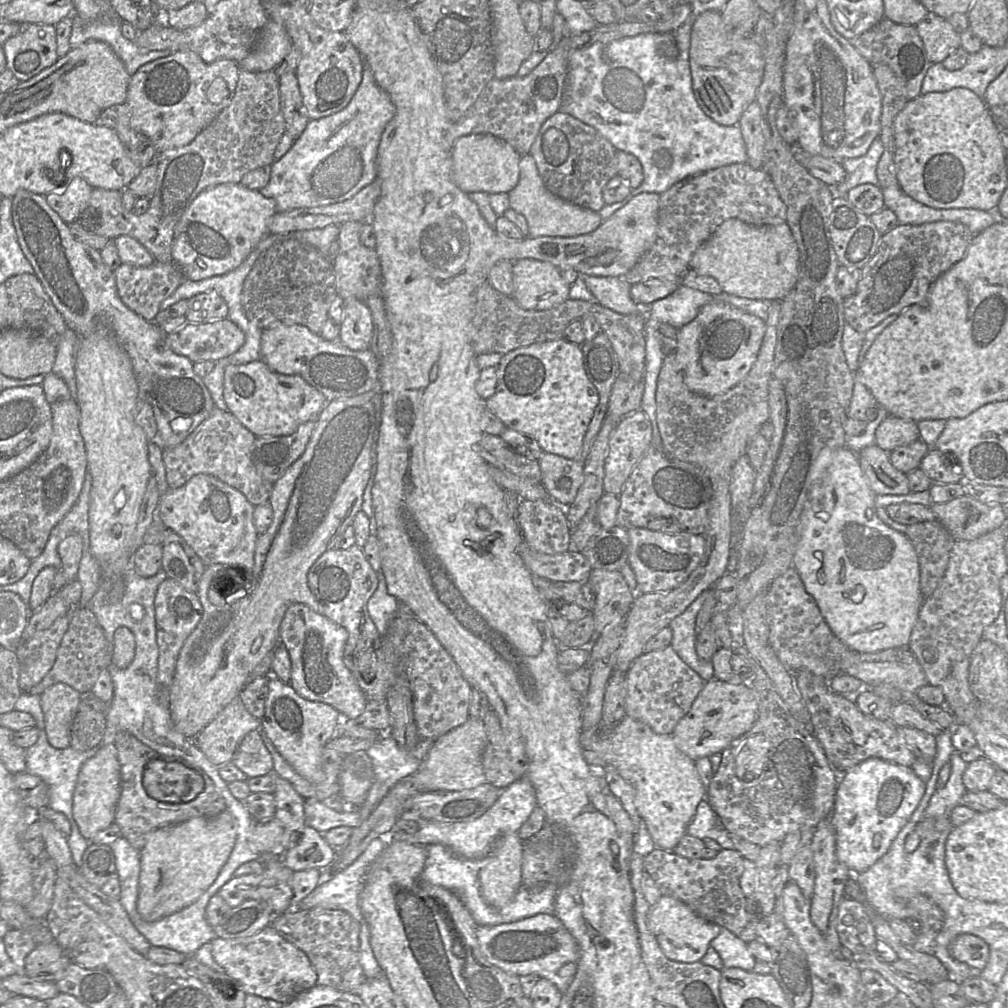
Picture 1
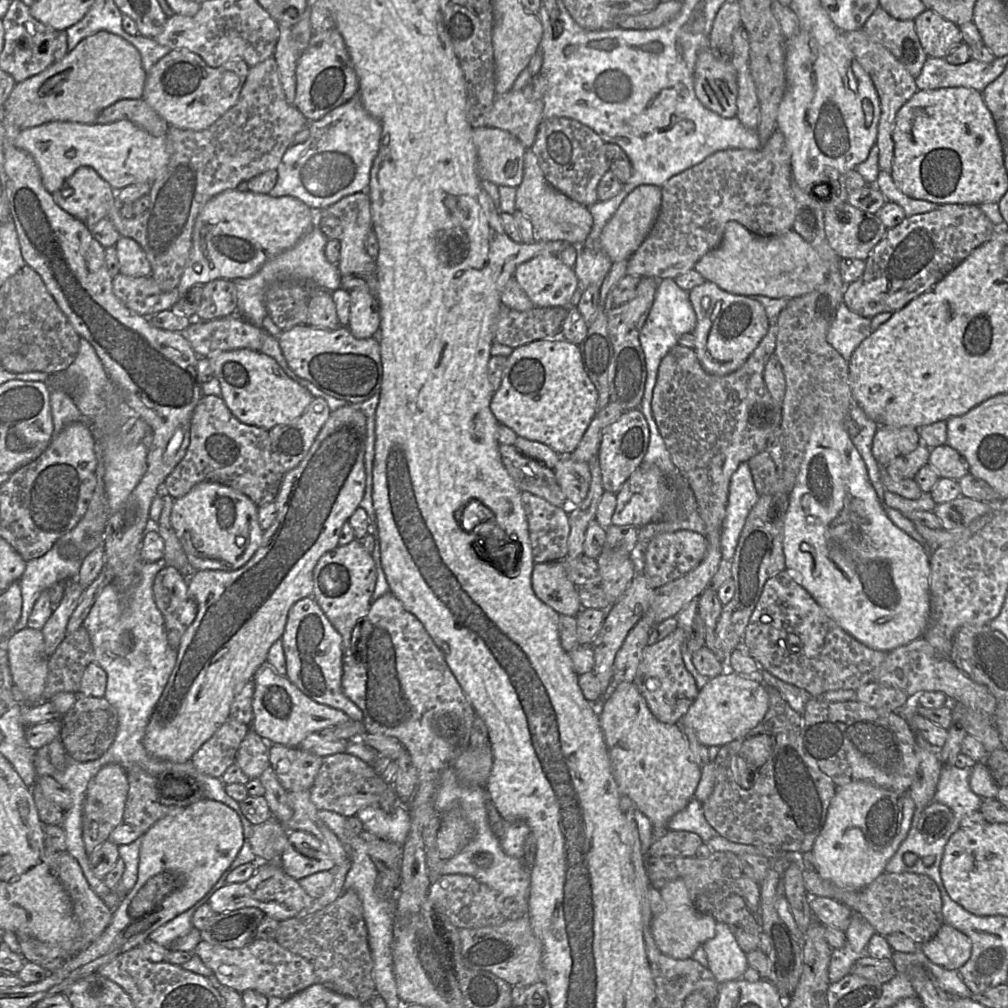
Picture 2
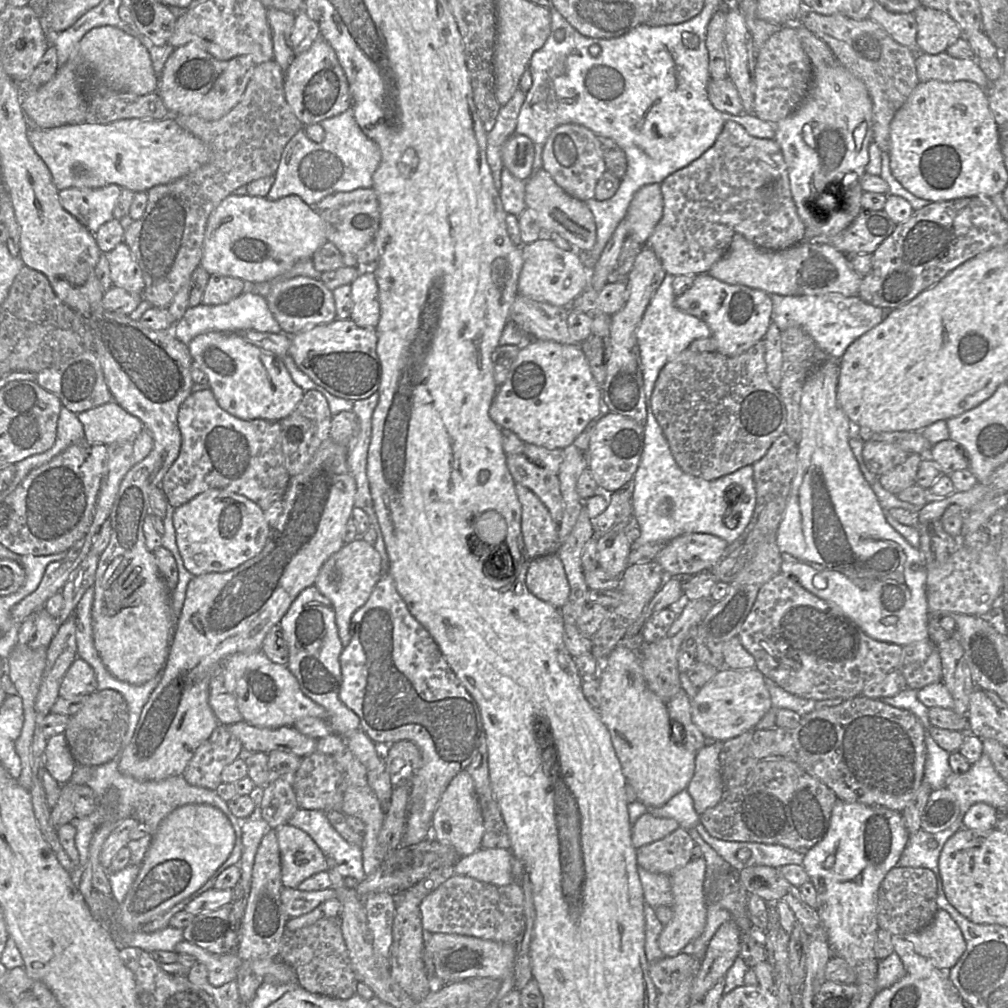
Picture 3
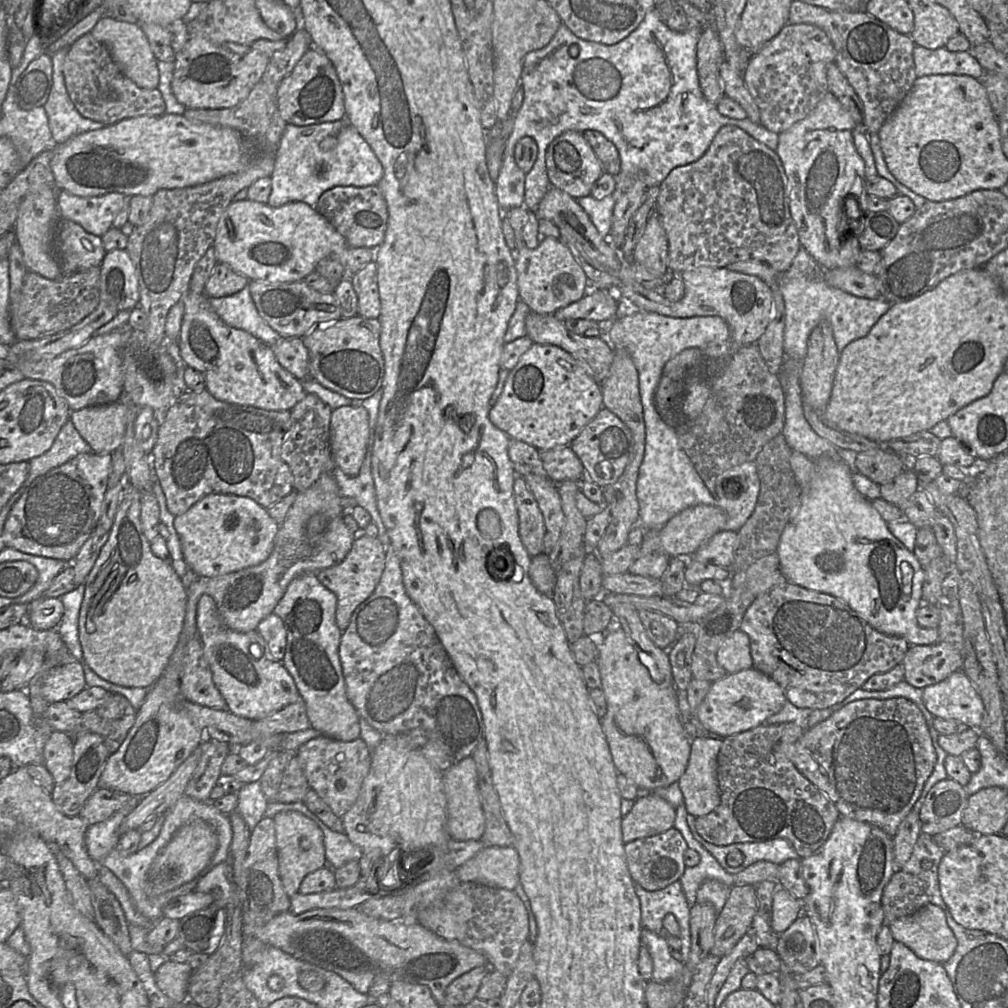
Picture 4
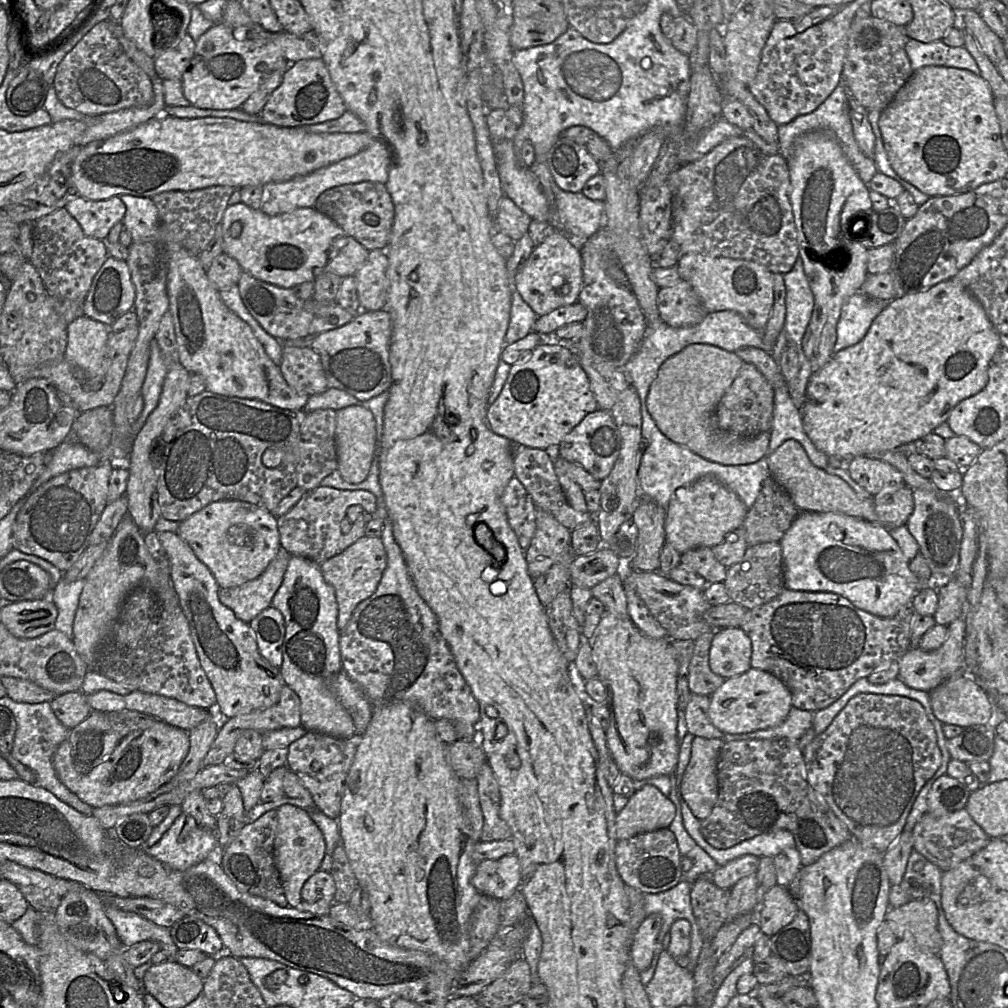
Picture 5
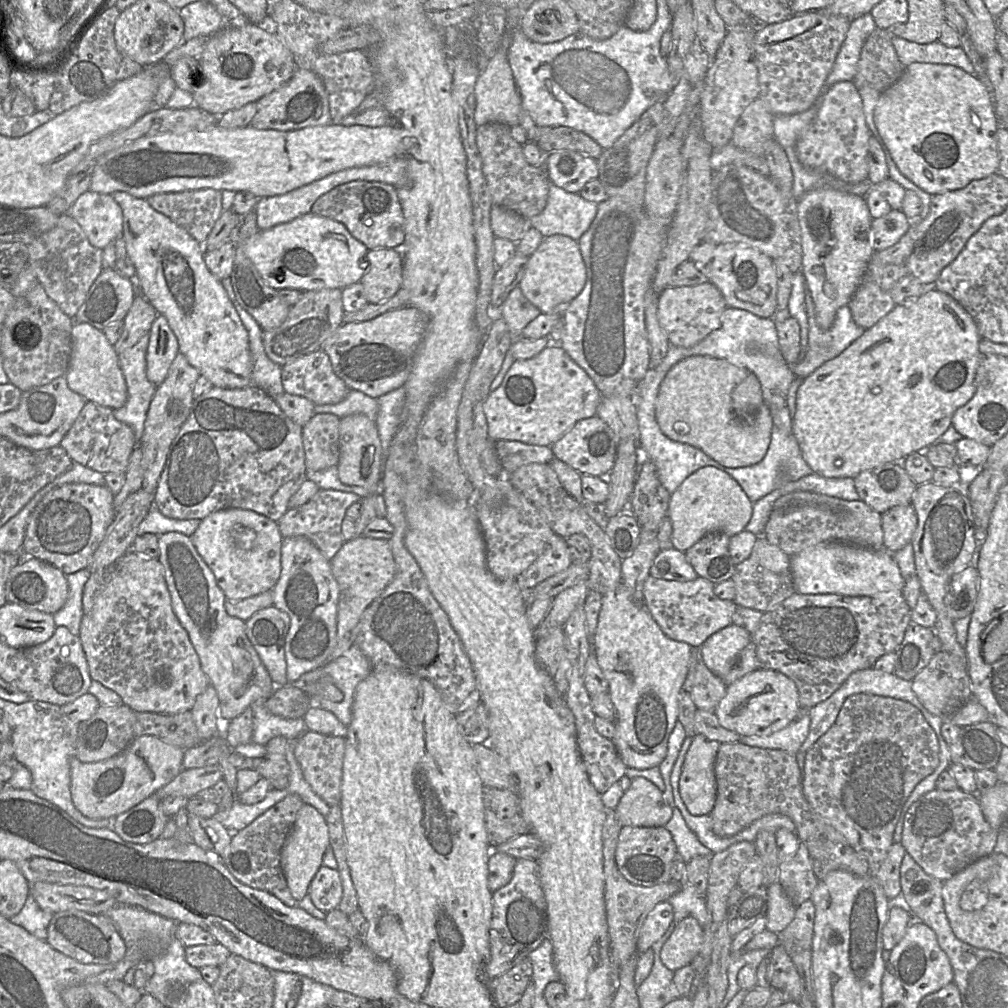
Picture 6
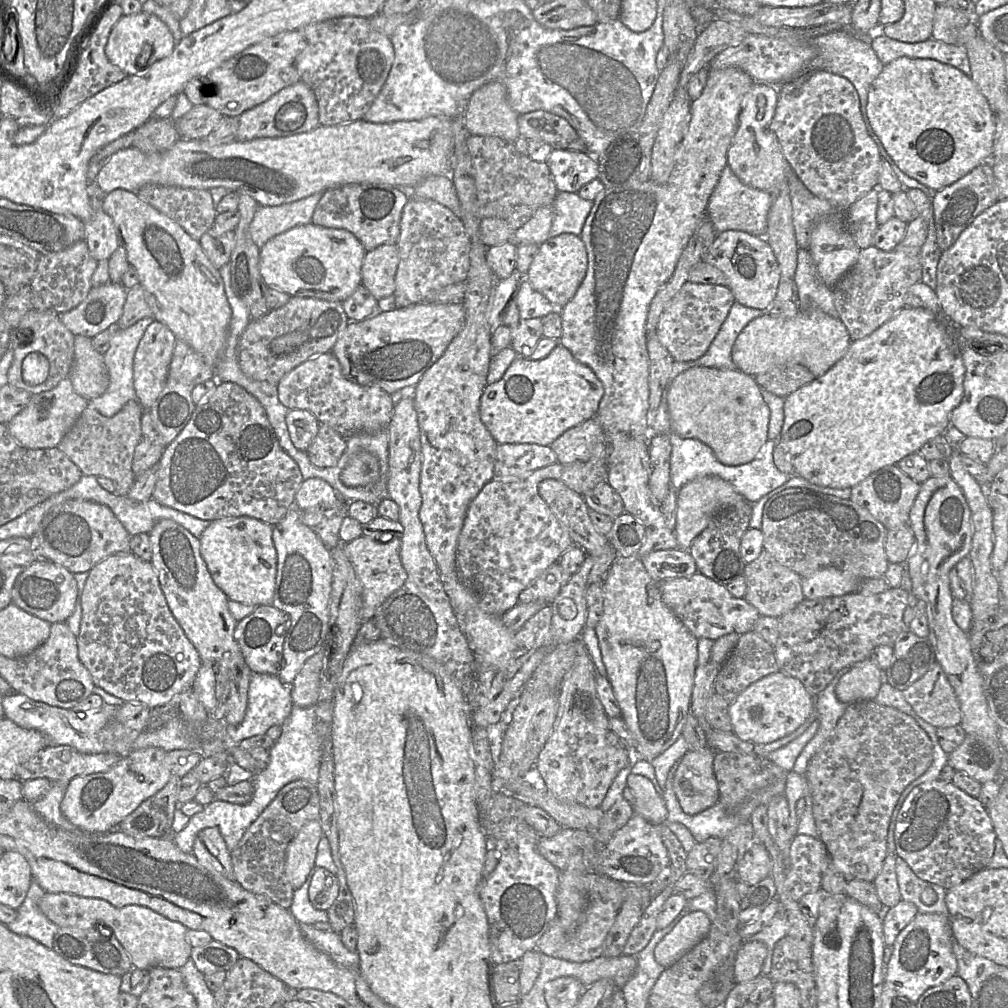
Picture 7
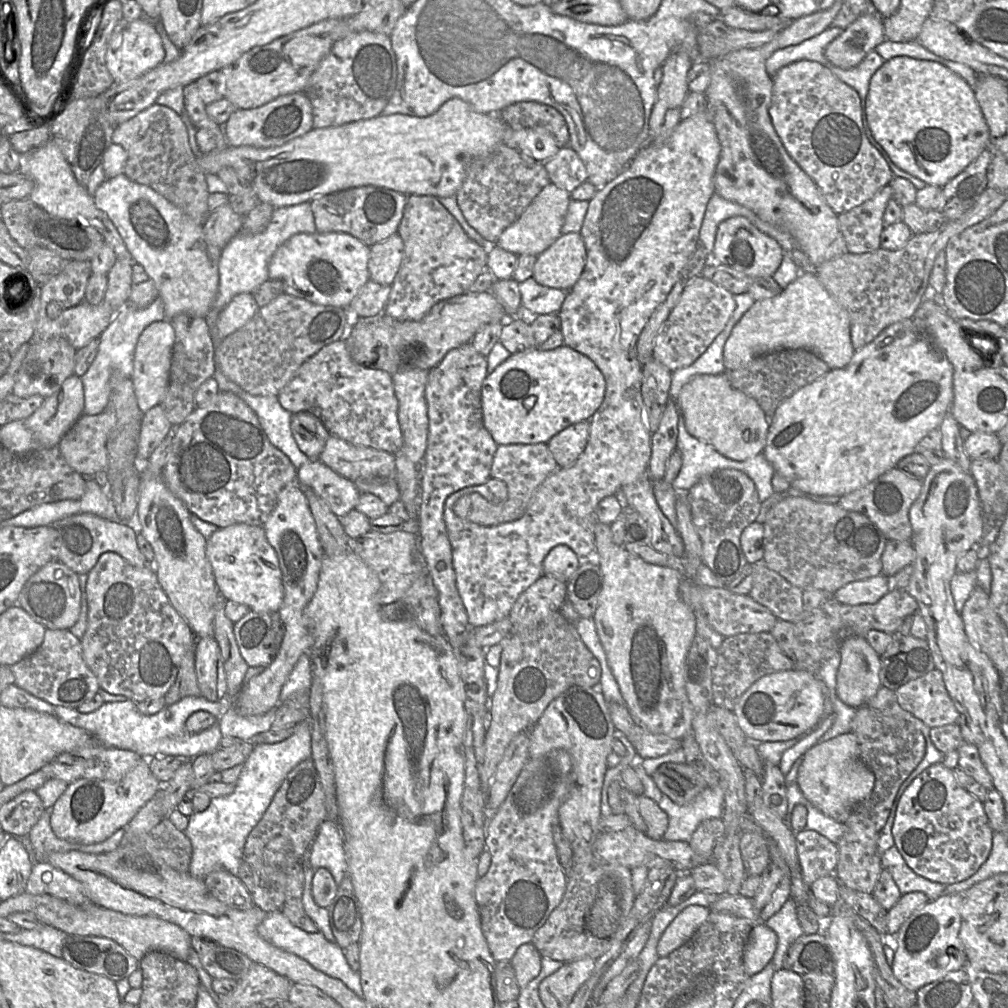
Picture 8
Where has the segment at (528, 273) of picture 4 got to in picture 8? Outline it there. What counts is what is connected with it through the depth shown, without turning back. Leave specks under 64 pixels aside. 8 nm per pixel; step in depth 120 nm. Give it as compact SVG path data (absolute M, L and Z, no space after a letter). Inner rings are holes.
M569 232L539 254L533 276L542 286L570 291L584 271L587 253L580 232Z

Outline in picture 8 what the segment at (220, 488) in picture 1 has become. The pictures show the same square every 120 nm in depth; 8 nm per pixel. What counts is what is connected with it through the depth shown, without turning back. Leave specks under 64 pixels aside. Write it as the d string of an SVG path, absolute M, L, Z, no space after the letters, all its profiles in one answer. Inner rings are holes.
M238 523L218 528L207 539L206 556L216 585L226 600L243 604L254 612L279 611L284 598L282 572L276 551L267 540L263 526Z

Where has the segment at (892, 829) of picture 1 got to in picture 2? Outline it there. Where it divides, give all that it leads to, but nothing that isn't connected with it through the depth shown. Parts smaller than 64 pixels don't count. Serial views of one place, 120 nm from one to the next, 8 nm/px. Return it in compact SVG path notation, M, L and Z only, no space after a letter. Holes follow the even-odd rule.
M868 781L837 787L824 826L811 850L815 871L842 888L861 889L874 882L905 839L914 811L908 793L899 794Z

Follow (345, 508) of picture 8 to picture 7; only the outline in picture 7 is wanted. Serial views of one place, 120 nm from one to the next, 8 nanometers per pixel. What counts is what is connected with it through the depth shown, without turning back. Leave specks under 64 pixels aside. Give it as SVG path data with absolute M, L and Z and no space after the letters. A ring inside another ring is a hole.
M321 478L304 479L294 498L294 504L300 510L314 506L334 507L342 503L348 504L349 502Z

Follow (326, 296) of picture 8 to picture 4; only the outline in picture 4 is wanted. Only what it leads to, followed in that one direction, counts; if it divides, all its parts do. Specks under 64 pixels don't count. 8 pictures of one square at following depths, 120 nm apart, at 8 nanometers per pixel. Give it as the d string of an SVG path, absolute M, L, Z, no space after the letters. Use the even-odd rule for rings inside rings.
M249 199L232 201L219 220L213 245L218 262L228 264L249 281L295 282L315 271L317 263L325 257L336 257L344 268L344 276L352 276L368 262L375 260L375 250L350 246L331 222L316 207L306 202L291 201L279 207Z

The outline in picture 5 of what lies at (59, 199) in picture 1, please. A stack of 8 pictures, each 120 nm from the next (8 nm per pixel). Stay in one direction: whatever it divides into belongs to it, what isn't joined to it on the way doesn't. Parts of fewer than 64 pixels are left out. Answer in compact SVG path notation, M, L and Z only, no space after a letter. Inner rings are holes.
M118 195L101 200L76 196L64 208L87 236L100 240L105 240L110 229L122 221L126 212L126 206Z

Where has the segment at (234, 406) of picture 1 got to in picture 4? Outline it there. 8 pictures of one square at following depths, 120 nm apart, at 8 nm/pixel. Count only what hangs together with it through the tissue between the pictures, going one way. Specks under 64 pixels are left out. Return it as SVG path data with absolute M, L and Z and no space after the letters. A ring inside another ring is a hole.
M188 291L183 302L185 310L178 337L180 356L185 366L193 368L203 376L205 389L213 397L227 403L274 411L290 411L305 398L307 393L301 382L281 366L272 348L250 333L226 325L212 309L205 293Z

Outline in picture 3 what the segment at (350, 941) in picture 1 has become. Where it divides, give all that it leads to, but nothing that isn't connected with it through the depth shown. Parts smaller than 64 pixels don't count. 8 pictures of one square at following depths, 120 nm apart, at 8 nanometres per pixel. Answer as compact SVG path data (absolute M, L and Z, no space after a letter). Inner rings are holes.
M339 916L323 918L312 925L289 931L284 929L279 958L295 969L297 983L306 991L347 1000L357 993L358 980L352 970Z

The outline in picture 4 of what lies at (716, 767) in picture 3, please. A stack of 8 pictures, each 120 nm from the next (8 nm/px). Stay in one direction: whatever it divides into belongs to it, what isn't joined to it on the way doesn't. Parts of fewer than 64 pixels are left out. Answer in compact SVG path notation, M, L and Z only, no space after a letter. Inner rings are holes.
M697 736L691 740L688 764L678 784L688 813L697 818L712 812L721 801L717 773L721 745L721 739Z

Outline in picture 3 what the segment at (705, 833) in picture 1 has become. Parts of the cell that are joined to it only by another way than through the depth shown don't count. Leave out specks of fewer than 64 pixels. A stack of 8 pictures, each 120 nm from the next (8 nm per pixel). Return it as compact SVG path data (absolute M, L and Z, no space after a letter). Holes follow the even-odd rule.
M687 789L677 793L662 806L648 807L648 811L656 817L675 819L685 830L695 828L700 822L700 815L696 812Z

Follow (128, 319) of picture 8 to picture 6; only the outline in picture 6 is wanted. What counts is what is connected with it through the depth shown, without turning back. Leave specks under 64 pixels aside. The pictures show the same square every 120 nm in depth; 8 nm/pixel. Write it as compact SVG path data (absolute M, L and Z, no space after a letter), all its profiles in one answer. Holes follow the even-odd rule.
M149 333L145 334L131 348L118 355L119 367L125 378L128 398L124 406L112 409L119 422L128 425L139 442L144 431L147 412L157 386L146 375L146 352Z

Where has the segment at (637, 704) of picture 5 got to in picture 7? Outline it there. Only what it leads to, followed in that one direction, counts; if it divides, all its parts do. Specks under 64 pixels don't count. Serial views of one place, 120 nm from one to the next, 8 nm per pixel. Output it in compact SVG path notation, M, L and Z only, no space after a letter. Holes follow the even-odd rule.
M637 556L631 559L617 558L605 575L603 613L595 627L595 631L598 637L602 660L606 668L607 679L612 686L621 709L621 717L635 740L635 749L633 752L636 756L651 761L669 748L682 735L685 720L690 712L694 675L698 659L698 639L692 635L673 611L663 602L660 592L660 581L653 579L649 575L640 558Z

